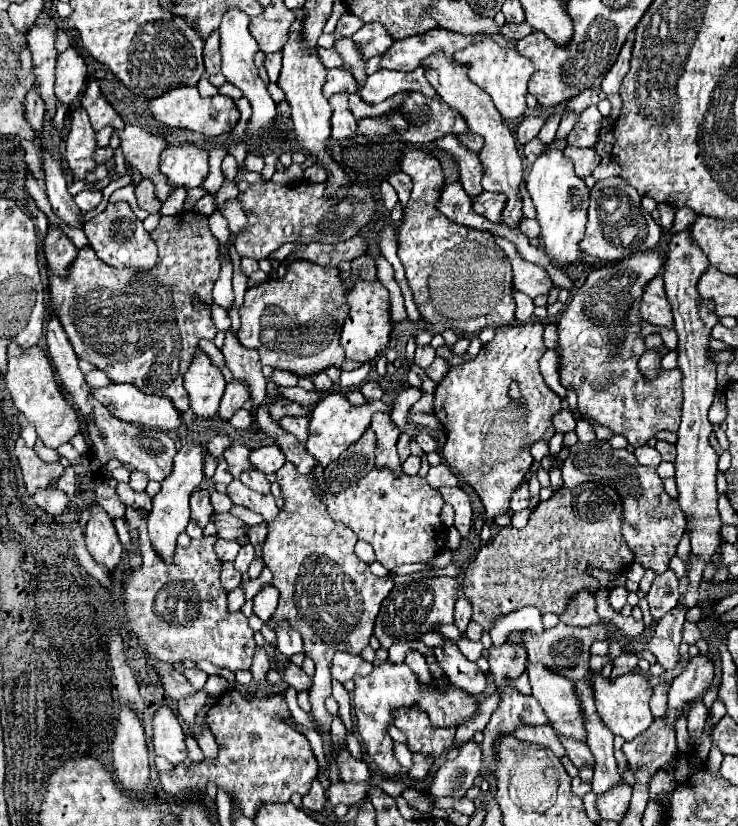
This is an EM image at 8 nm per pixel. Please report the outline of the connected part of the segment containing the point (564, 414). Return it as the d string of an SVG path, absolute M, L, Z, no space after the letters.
M569 410L557 412L557 414L553 416L553 424L555 424L555 430L557 430L557 432L563 432L563 434L575 430L575 426L577 426L577 422L575 422L575 418L573 418L573 414L571 414Z

